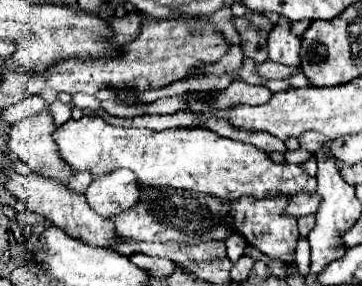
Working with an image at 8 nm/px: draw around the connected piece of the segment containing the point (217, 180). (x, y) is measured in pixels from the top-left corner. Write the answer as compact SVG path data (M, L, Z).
M83 115L79 121L69 119L59 125L53 139L71 173L87 171L93 179L99 177L99 173L125 167L137 175L141 185L191 189L225 199L239 199L243 195L265 199L275 193L295 195L301 191L315 191L317 187L315 177L311 177L301 165L273 163L269 155L255 145L239 143L201 127L179 127L165 131L123 129L107 125L97 115Z

